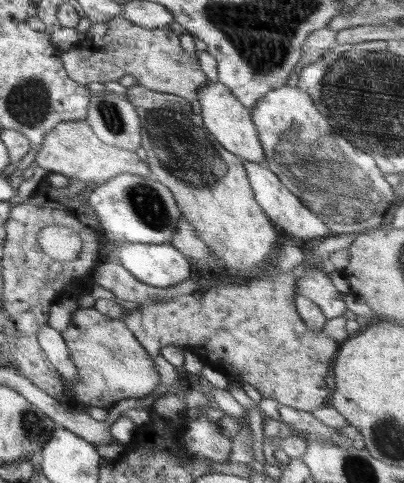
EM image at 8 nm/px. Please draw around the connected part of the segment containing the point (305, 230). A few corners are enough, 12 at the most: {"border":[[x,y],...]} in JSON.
{"border":[[244,161],[255,200],[285,237],[333,234],[264,164]]}

